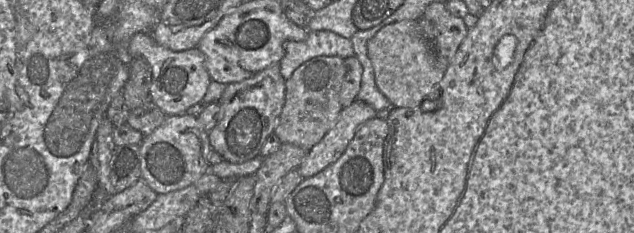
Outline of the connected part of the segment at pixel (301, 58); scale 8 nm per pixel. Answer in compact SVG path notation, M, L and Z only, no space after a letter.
M310 31L305 40L285 44L285 55L279 62L283 78L289 79L300 65L318 56L347 59L356 55L351 38L342 37L332 31Z

